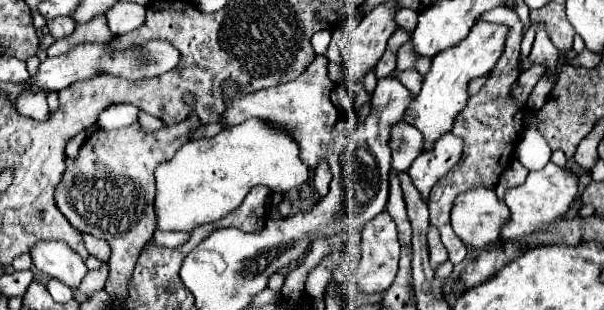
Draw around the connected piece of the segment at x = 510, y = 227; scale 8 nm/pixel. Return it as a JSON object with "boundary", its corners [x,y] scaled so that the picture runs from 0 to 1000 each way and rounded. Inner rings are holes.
{"boundary":[[[902,532],[892,552],[879,552],[873,584],[859,603],[849,603],[836,629],[836,661],[846,681],[843,719],[833,732],[829,765],[833,771],[863,771],[889,745],[892,732],[906,719],[919,719],[919,706],[929,706],[942,661],[949,655],[959,610],[959,558],[942,539],[922,539],[922,532]]]}

